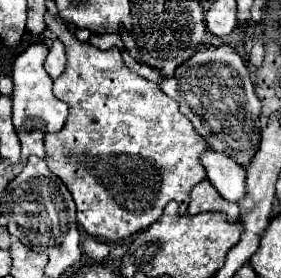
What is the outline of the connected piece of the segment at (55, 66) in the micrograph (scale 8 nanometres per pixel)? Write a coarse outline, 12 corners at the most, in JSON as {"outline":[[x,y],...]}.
{"outline":[[48,28],[45,38],[52,38],[44,69],[56,79],[66,69],[64,45]]}

